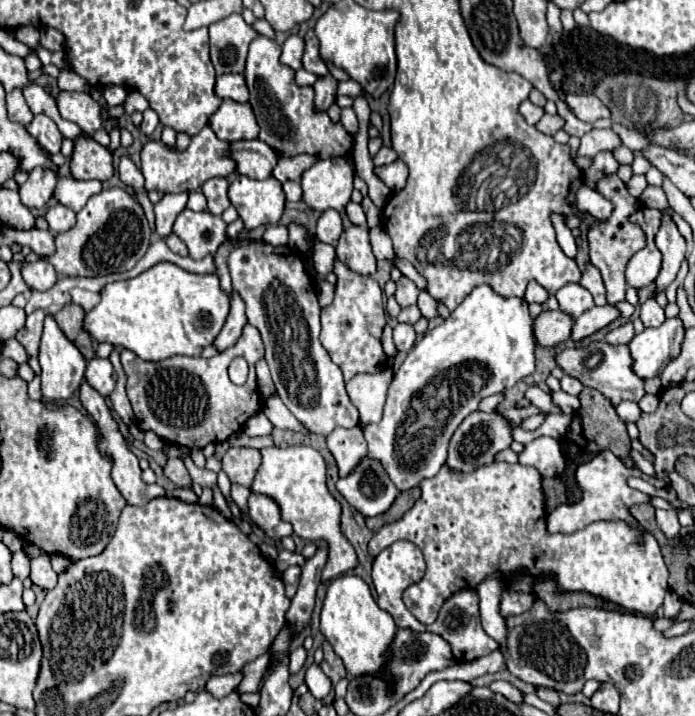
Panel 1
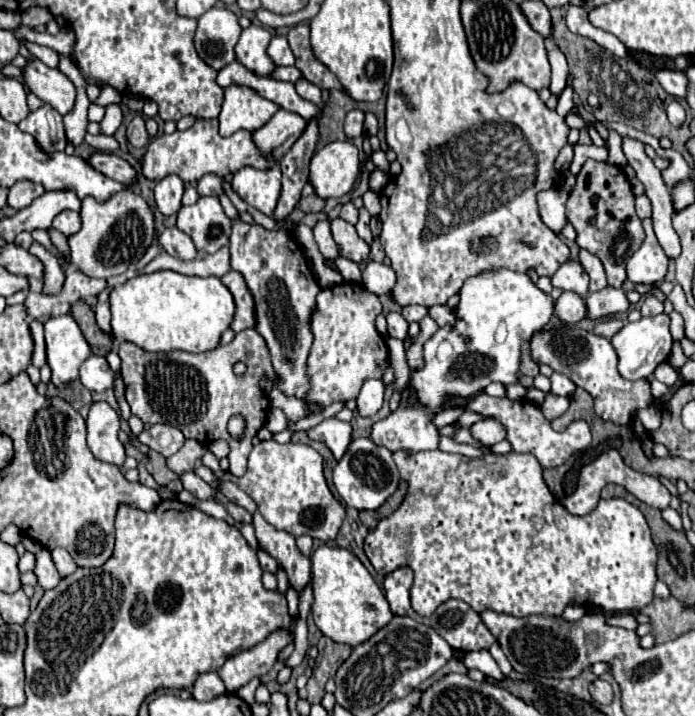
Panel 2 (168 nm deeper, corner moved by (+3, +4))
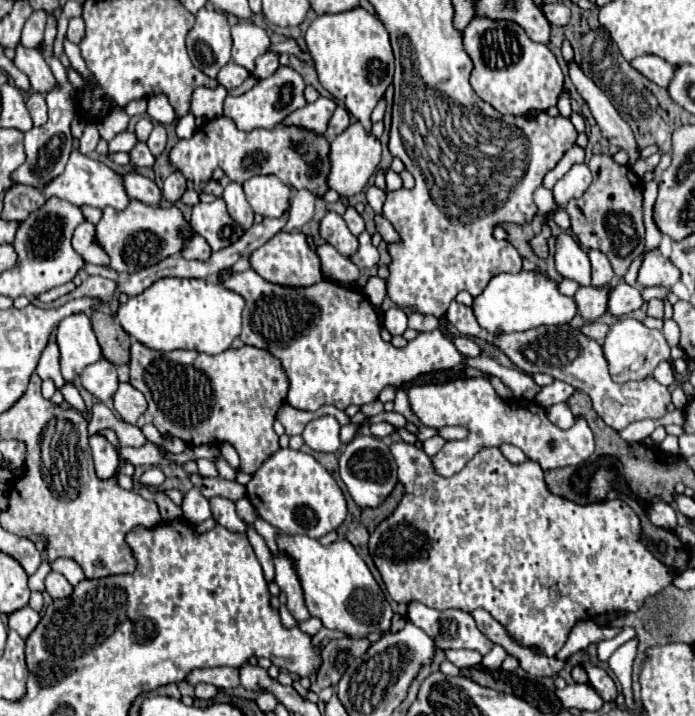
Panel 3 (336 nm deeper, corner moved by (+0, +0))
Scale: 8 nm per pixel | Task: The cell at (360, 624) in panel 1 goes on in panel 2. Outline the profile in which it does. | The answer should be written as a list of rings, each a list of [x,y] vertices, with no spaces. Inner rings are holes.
[[[321,545],[319,549],[313,551],[311,587],[313,587],[311,603],[313,621],[321,629],[321,633],[333,639],[335,643],[347,643],[355,647],[369,639],[373,633],[377,633],[381,627],[385,627],[389,619],[393,619],[389,603],[379,585],[373,581],[371,573],[351,551],[343,547]]]

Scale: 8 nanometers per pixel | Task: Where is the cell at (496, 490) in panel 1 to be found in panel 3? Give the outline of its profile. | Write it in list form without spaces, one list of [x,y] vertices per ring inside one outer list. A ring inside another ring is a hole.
[[[398,441],[398,443],[390,445],[390,451],[398,463],[398,479],[402,481],[406,493],[402,497],[402,503],[396,507],[396,511],[388,519],[384,519],[376,527],[376,531],[370,535],[370,555],[372,555],[380,575],[384,579],[388,593],[398,603],[422,601],[424,605],[438,609],[438,611],[456,607],[456,609],[462,609],[468,613],[482,607],[496,621],[500,621],[520,645],[538,647],[546,655],[556,655],[562,649],[562,645],[566,643],[568,633],[576,621],[592,619],[594,615],[602,615],[602,613],[634,613],[642,607],[646,597],[660,593],[664,587],[668,587],[672,583],[674,573],[650,553],[650,549],[642,537],[642,523],[640,523],[638,515],[620,499],[612,499],[612,501],[608,499],[608,501],[590,503],[590,505],[578,505],[574,501],[558,497],[548,489],[548,485],[544,481],[544,471],[536,461],[528,459],[528,461],[518,463],[518,465],[510,463],[496,447],[480,451],[460,473],[456,473],[452,477],[438,475],[432,467],[432,459],[422,449],[418,449],[416,445],[408,445],[404,441]]]

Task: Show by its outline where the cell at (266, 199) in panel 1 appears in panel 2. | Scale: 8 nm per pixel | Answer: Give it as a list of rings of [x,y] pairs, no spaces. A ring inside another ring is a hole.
[[[243,167],[235,173],[231,185],[243,201],[257,207],[261,213],[271,215],[281,193],[281,171],[279,167],[271,167],[265,171]]]

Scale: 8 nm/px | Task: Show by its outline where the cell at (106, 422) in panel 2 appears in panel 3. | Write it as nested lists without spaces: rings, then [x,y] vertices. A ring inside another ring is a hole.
[[[94,433],[90,437],[90,449],[92,449],[92,457],[94,457],[96,475],[100,479],[112,477],[114,471],[116,471],[116,467],[118,467],[116,447],[112,443],[108,443],[100,433]]]

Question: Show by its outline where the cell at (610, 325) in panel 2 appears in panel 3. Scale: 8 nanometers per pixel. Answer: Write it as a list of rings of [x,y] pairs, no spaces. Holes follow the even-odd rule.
[[[592,321],[592,323],[584,323],[580,331],[582,331],[584,335],[588,335],[588,337],[592,337],[594,341],[598,341],[598,343],[602,343],[602,341],[606,339],[606,335],[608,335],[608,331],[610,331],[610,325],[606,325],[606,323],[602,323],[602,321]]]

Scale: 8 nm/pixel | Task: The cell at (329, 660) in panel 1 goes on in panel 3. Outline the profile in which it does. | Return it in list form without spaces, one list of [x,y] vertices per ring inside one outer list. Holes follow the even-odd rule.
[[[330,639],[322,647],[322,665],[318,669],[316,683],[310,685],[310,691],[320,693],[324,687],[336,685],[348,667],[356,657],[360,657],[368,649],[368,639]]]

